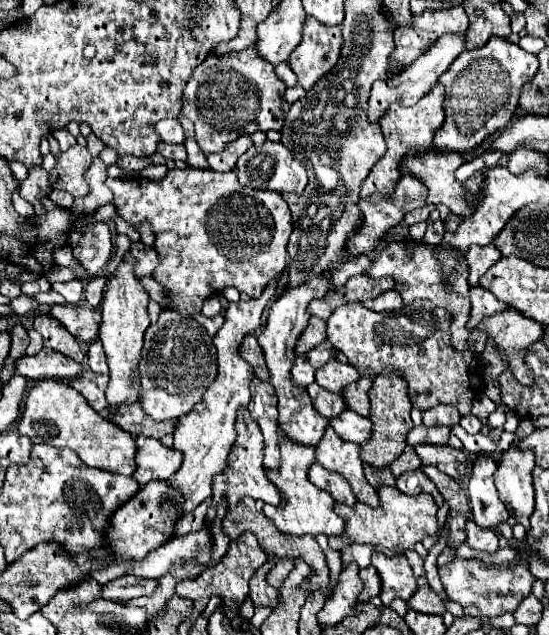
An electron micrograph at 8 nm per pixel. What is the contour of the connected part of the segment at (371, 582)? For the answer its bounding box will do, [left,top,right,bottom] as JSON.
[359,567,381,601]

